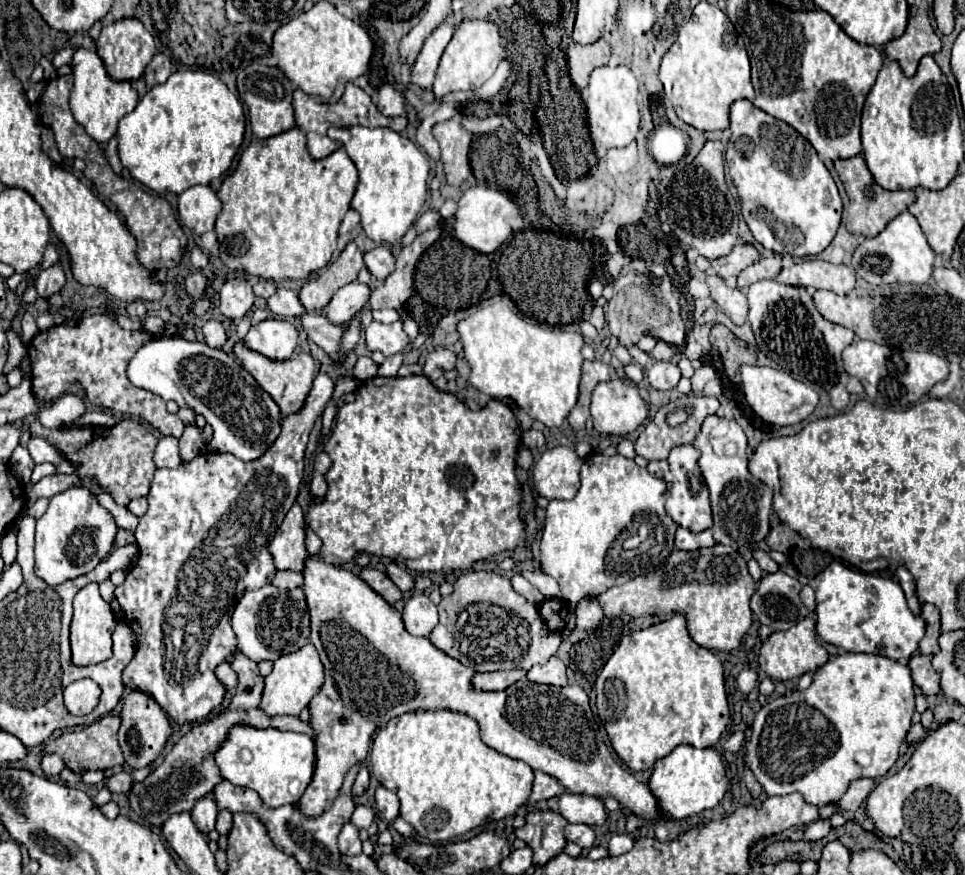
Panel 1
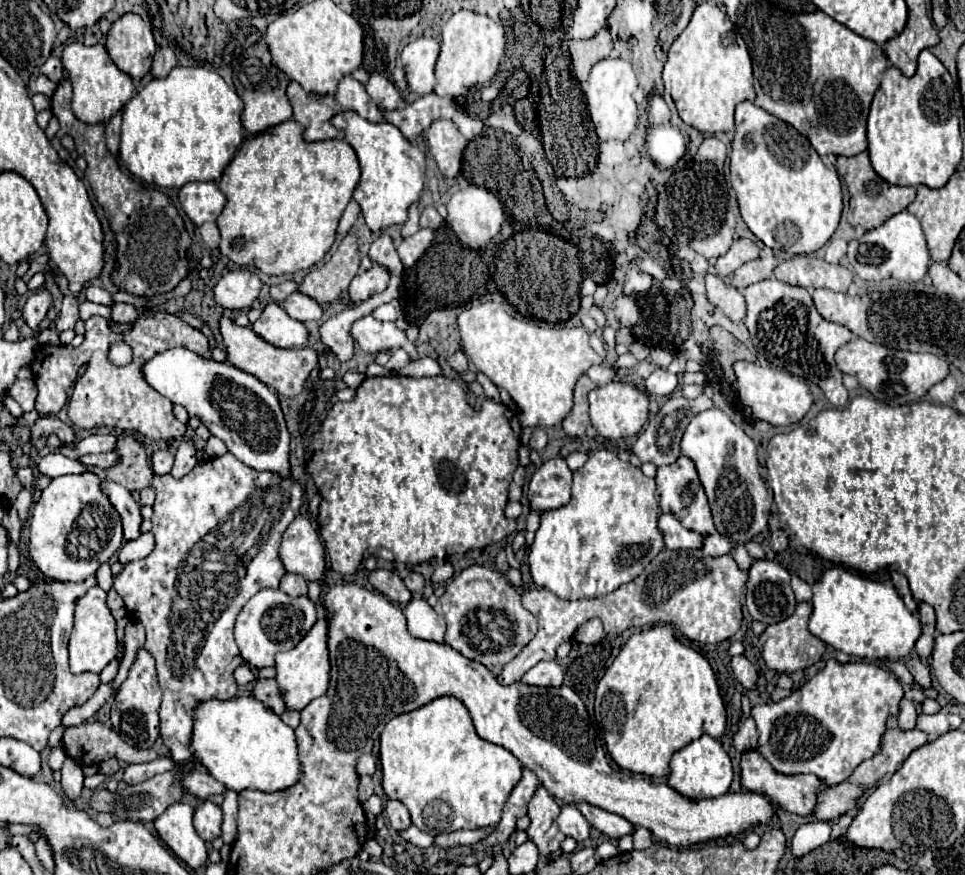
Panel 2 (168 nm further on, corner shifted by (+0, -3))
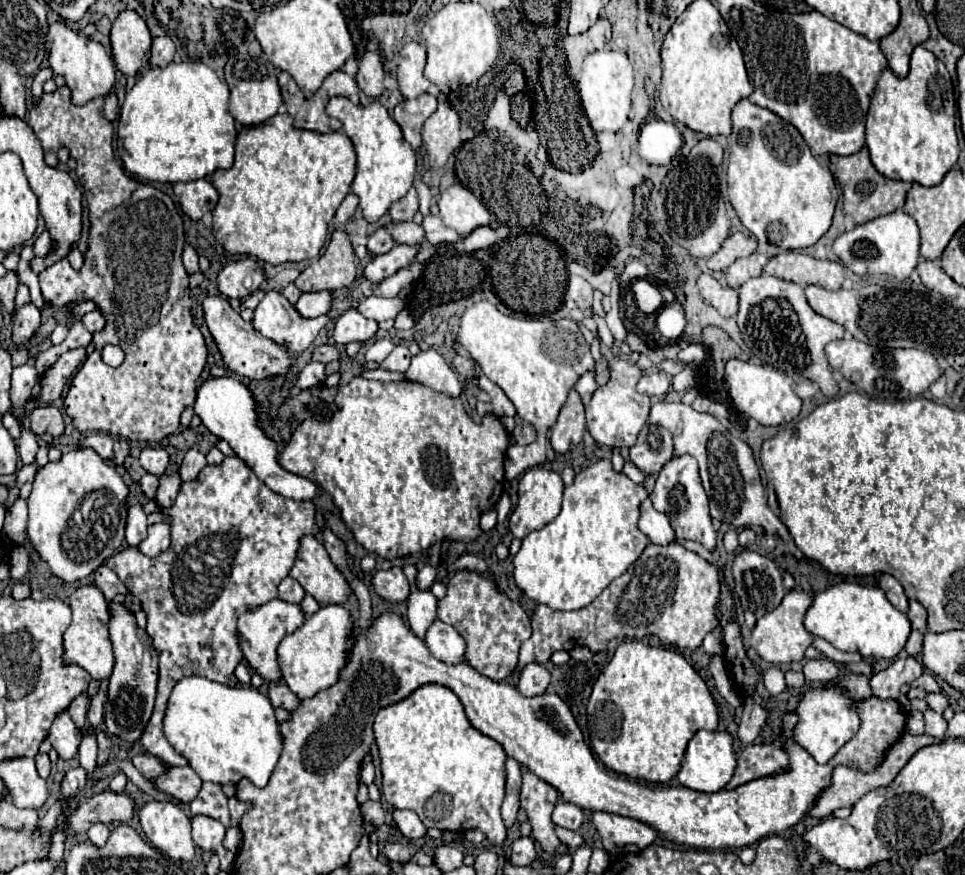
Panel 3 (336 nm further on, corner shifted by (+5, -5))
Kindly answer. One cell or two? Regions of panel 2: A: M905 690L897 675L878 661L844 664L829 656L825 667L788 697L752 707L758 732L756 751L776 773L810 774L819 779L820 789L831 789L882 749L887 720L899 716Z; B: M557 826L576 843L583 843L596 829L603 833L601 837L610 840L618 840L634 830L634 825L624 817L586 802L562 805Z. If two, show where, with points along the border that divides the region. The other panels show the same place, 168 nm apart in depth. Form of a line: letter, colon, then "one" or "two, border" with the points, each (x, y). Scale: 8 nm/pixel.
A: one
B: two, border (576, 804), (576, 808), (593, 830)

